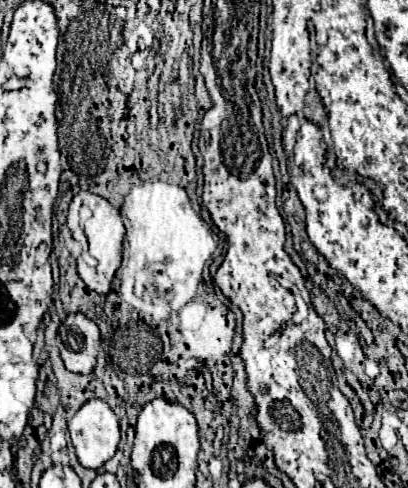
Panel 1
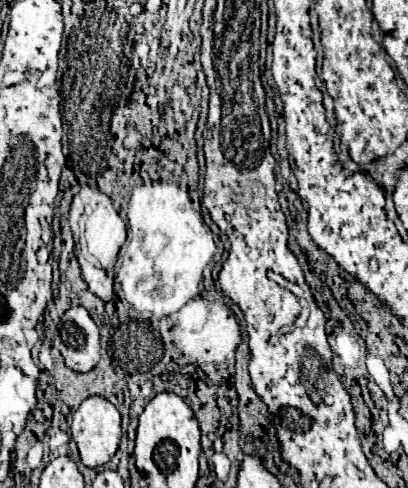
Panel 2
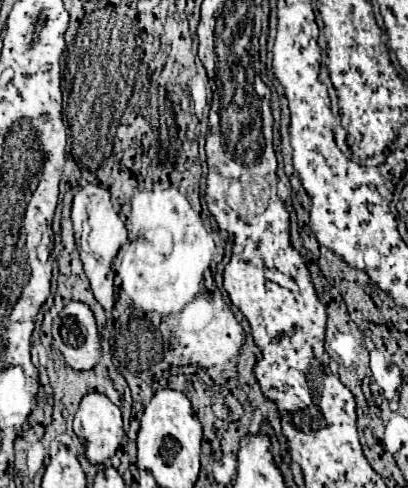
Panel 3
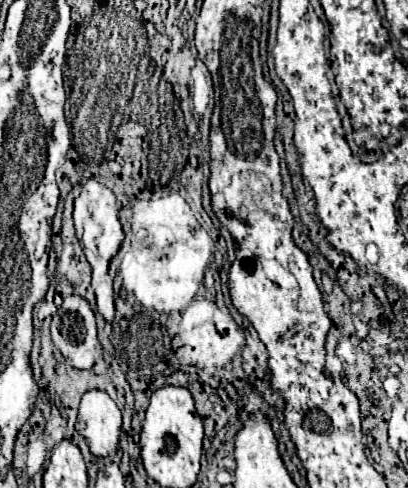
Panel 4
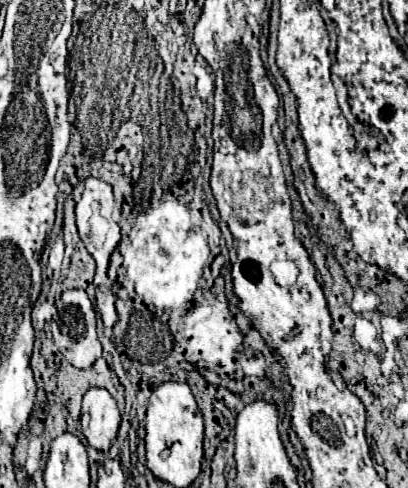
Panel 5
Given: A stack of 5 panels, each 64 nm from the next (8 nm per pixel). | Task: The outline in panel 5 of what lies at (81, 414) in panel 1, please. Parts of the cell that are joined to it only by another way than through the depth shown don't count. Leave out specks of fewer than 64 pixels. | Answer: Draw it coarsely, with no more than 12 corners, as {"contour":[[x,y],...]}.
{"contour":[[106,388],[84,394],[80,424],[92,448],[110,448],[120,410]]}

